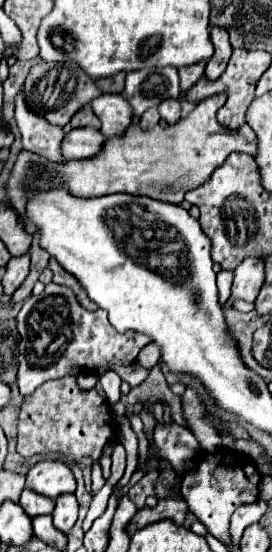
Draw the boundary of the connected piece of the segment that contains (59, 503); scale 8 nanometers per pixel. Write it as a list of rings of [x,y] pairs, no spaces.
[[[69,493],[59,495],[59,497],[55,499],[55,509],[53,509],[53,513],[51,513],[53,525],[55,525],[59,531],[67,533],[67,531],[75,525],[75,521],[77,521],[77,511],[79,511],[79,505],[77,505],[75,495],[69,495]]]

